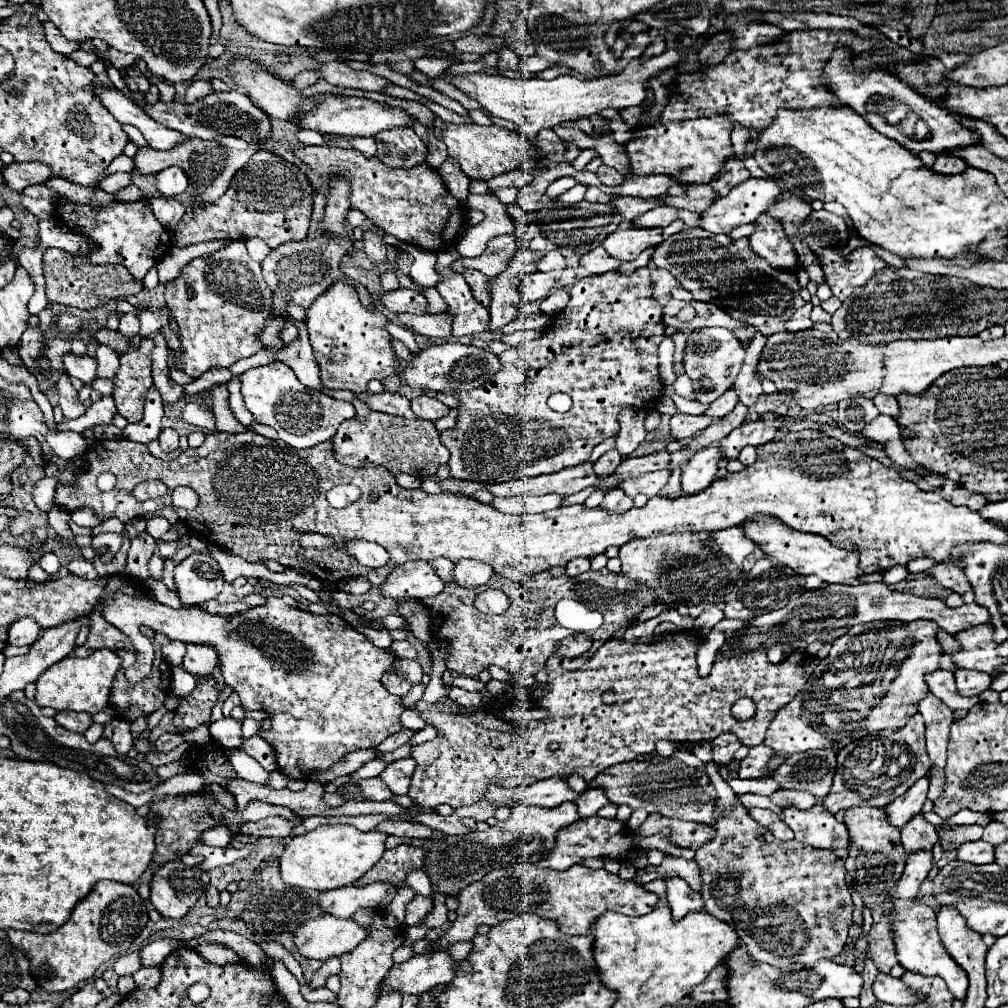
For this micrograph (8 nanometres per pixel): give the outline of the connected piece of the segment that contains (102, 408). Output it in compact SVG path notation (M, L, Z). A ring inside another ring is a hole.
M105 396L99 402L93 402L93 406L83 416L79 416L75 420L65 418L61 422L61 430L73 430L73 432L81 434L95 424L111 424L113 414L115 414L115 402L111 396Z

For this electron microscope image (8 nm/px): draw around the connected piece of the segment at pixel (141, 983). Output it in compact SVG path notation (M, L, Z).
M141 968L141 970L137 970L133 974L133 978L135 978L137 988L149 990L149 988L159 986L159 982L161 982L161 970L159 968Z

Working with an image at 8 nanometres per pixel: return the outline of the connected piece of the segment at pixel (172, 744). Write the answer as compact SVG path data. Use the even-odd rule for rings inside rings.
M163 734L157 742L155 742L155 750L157 752L171 752L173 748L177 748L179 744L183 744L185 742L185 738L183 738L183 734Z

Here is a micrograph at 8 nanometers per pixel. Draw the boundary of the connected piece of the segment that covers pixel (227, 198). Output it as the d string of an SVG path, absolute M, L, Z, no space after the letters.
M255 152L251 160L231 178L227 192L215 202L195 208L170 231L172 244L184 248L209 240L249 240L261 238L269 248L291 240L303 240L309 230L313 208L313 188L305 174L271 152Z

